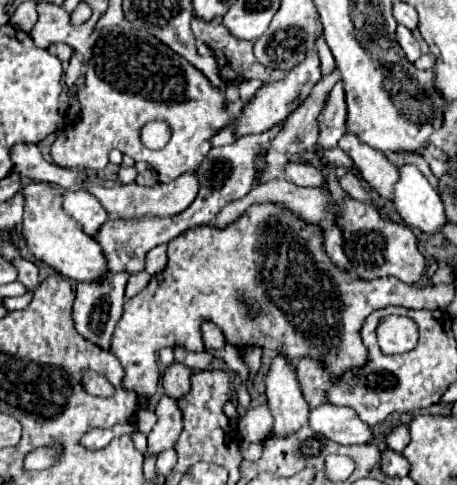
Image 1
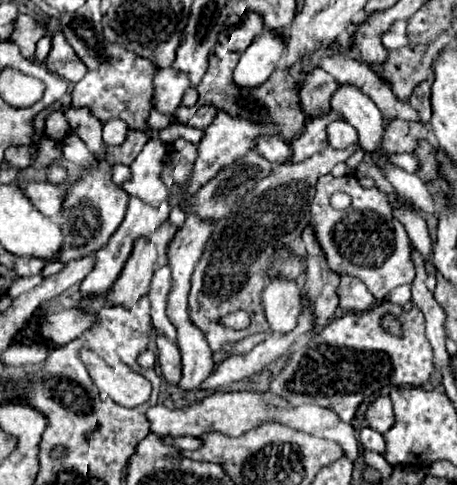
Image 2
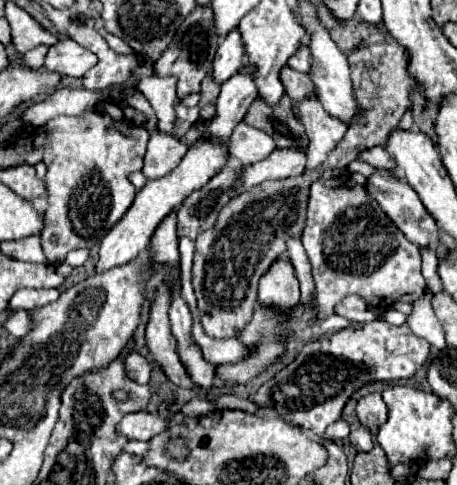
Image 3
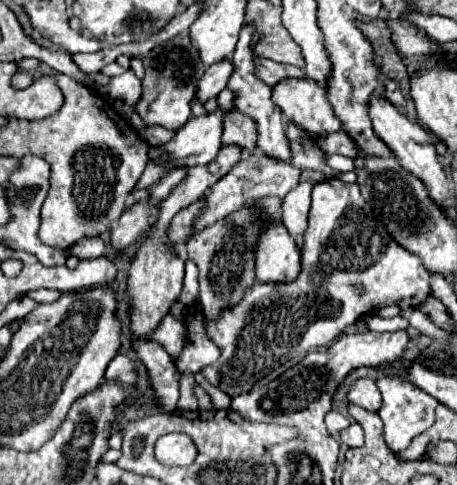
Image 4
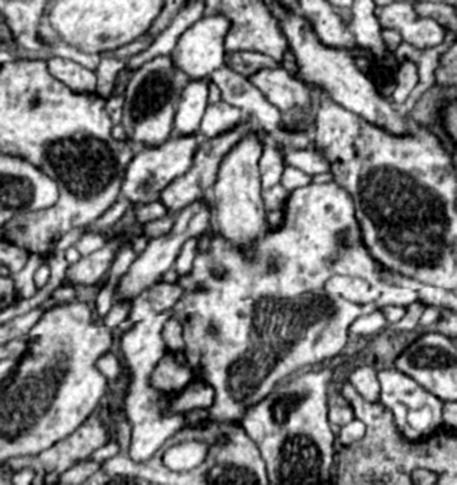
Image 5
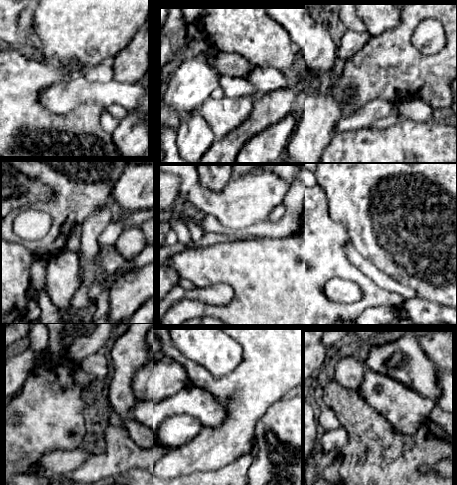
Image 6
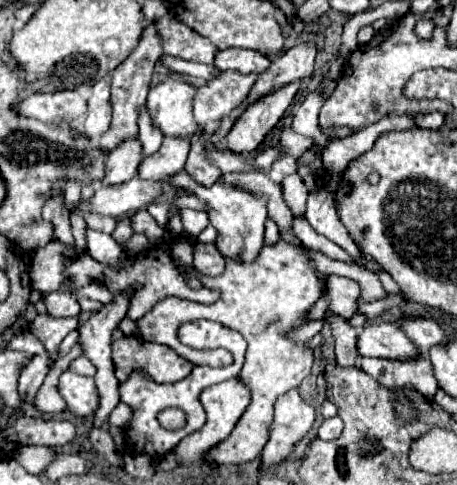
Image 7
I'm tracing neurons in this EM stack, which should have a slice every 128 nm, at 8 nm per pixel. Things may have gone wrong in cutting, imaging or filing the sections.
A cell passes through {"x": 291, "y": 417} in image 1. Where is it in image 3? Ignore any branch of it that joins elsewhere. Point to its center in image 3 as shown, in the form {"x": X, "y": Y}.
{"x": 279, "y": 289}

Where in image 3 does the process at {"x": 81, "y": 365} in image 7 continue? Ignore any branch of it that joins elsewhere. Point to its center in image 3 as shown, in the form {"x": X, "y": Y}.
{"x": 137, "y": 369}

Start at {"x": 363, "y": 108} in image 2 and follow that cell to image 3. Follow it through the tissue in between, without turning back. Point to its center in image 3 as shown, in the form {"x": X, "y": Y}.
{"x": 330, "y": 73}

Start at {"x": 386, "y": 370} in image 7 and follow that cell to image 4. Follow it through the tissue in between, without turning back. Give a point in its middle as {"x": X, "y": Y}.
{"x": 407, "y": 412}

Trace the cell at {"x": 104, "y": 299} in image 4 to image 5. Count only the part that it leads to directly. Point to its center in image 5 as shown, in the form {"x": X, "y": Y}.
{"x": 56, "y": 387}

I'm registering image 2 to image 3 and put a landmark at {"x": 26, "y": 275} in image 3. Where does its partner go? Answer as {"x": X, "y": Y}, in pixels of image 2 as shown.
{"x": 24, "y": 281}

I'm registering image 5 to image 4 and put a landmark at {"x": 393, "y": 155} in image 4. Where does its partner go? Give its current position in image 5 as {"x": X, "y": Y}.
{"x": 387, "y": 155}

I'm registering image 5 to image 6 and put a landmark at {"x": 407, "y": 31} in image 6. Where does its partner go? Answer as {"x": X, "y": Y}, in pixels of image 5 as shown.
{"x": 402, "y": 26}

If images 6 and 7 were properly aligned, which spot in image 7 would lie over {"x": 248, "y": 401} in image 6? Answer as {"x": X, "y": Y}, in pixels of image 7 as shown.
{"x": 252, "y": 394}

